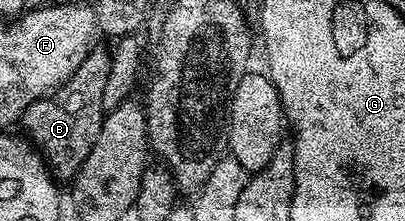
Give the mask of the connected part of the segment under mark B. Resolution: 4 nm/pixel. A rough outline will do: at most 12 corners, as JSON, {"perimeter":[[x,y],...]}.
{"perimeter":[[89,51],[19,126],[57,180],[75,179],[106,114],[112,60]]}

